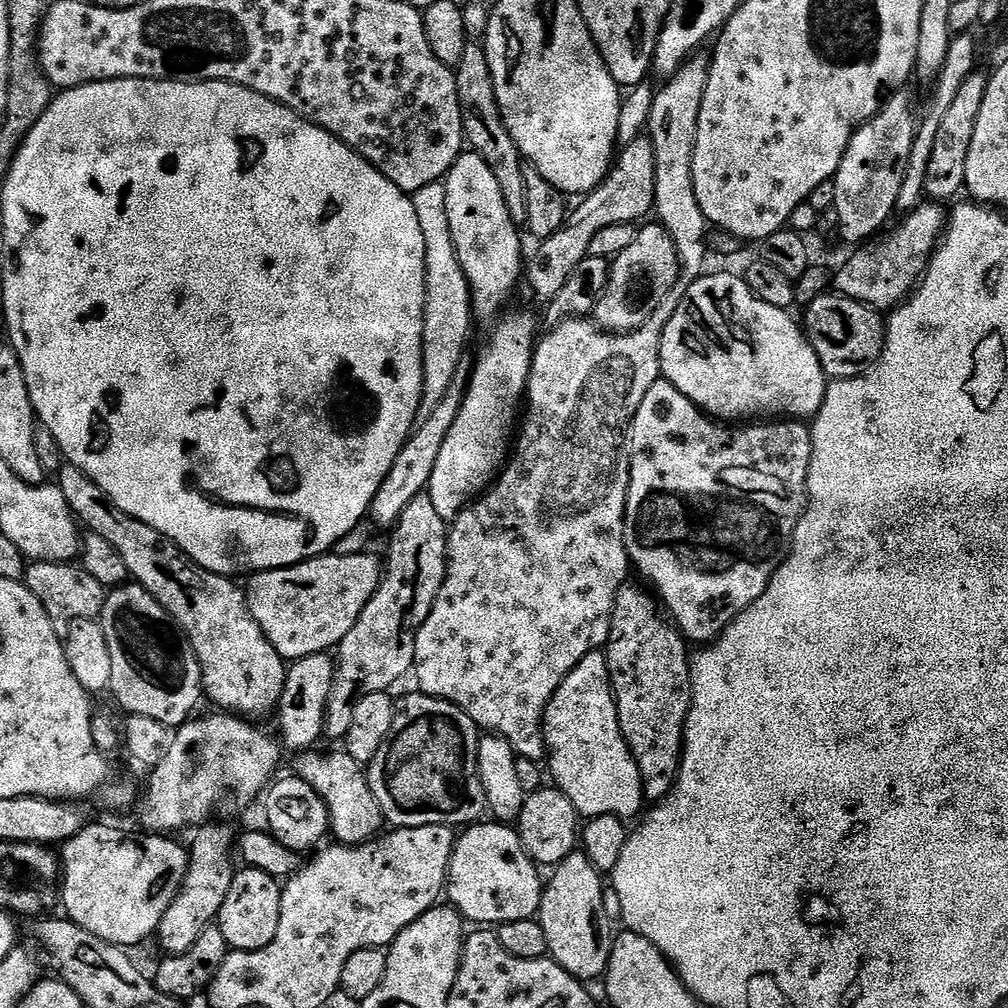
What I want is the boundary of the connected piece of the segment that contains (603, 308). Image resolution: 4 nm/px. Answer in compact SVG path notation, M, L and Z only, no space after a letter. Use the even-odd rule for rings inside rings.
M645 223L643 225L645 228L641 227L637 231L633 244L627 250L622 250L622 254L618 254L615 260L611 261L608 285L597 300L594 309L595 323L609 334L637 332L655 314L660 306L660 300L666 298L666 294L680 279L680 261L676 255L676 244L672 240L671 234L665 230L663 224L651 223Z

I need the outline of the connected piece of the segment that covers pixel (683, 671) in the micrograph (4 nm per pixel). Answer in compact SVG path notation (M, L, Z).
M626 582L620 587L616 605L612 607L610 634L606 645L608 677L616 696L618 722L624 741L640 771L645 801L659 802L672 793L676 777L680 774L680 757L684 754L684 723L692 708L692 665L689 645L680 629L666 619L657 597L647 587L639 588L632 583Z

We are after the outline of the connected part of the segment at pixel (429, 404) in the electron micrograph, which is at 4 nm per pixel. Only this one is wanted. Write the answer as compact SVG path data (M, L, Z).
M443 183L431 184L412 194L418 222L421 223L423 237L426 241L426 306L424 307L424 397L420 403L420 416L426 417L446 398L446 390L450 390L450 382L454 382L454 374L462 367L464 347L468 344L468 331L472 328L472 288L468 285L466 274L458 262L458 254L454 250L454 238L450 234L450 224L446 213L446 192Z

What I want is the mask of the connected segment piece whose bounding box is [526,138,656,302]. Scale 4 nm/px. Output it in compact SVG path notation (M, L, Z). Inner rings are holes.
M641 138L623 148L607 179L583 197L577 203L580 204L577 208L575 205L569 211L558 234L548 240L539 241L540 249L537 250L536 257L533 260L531 257L526 264L526 288L528 284L529 290L538 299L544 300L543 302L555 300L562 286L570 282L570 274L574 274L576 267L587 258L590 241L594 239L594 234L598 234L598 230L606 230L606 226L622 226L643 221L643 216L647 212L649 215L656 207L655 170L654 146L651 140Z

